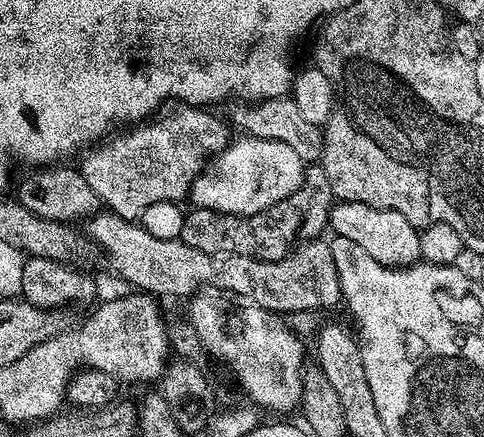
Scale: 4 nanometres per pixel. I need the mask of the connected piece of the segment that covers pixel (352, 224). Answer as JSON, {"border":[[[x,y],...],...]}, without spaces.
{"border":[[[336,201],[332,206],[330,229],[337,237],[354,239],[362,251],[383,265],[403,267],[420,261],[420,229],[412,225],[406,215],[398,215],[398,211],[370,207],[357,201]]]}

